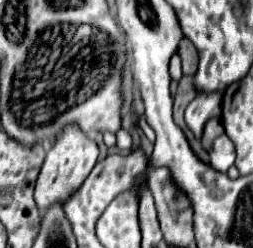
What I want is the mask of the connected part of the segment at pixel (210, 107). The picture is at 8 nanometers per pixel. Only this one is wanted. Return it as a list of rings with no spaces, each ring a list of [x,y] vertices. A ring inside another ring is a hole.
[[[217,91],[211,93],[200,92],[195,96],[195,100],[187,106],[184,119],[197,140],[201,140],[207,120],[221,115],[221,104],[222,92]]]

